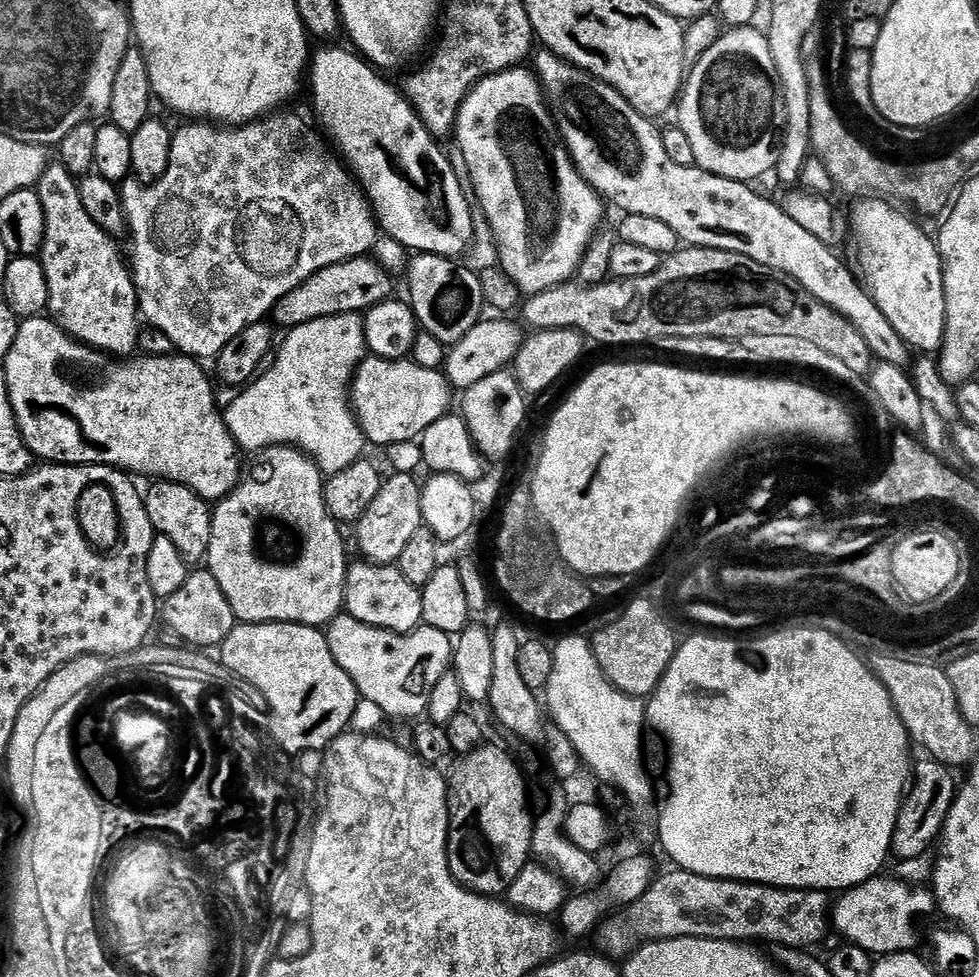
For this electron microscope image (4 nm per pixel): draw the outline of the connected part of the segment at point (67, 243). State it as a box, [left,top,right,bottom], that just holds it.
[38,162,138,358]

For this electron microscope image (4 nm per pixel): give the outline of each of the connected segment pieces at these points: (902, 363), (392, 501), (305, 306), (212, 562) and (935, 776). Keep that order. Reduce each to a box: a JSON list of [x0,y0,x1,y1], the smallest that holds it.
[[535,50,914,370],[354,474,422,565],[274,256,393,330],[206,448,350,626],[891,758,958,861]]

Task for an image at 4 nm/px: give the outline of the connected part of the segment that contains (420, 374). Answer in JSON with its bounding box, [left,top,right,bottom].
[354,355,454,445]

